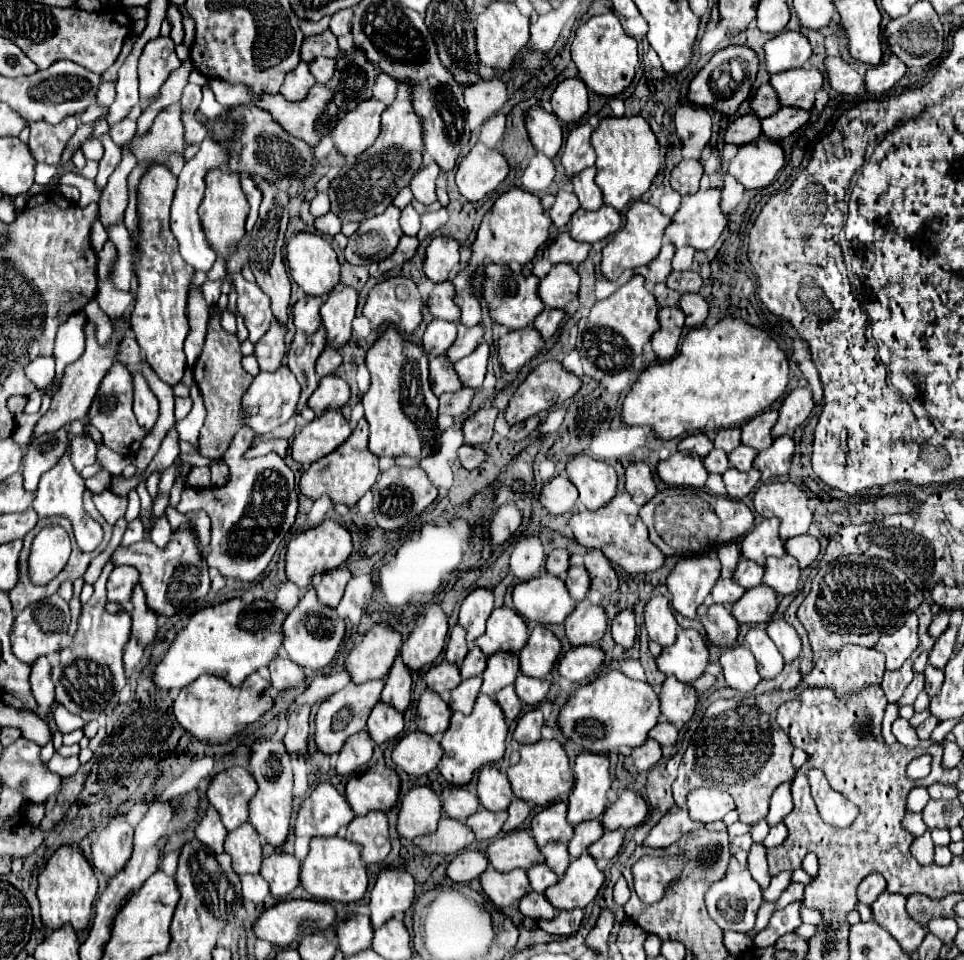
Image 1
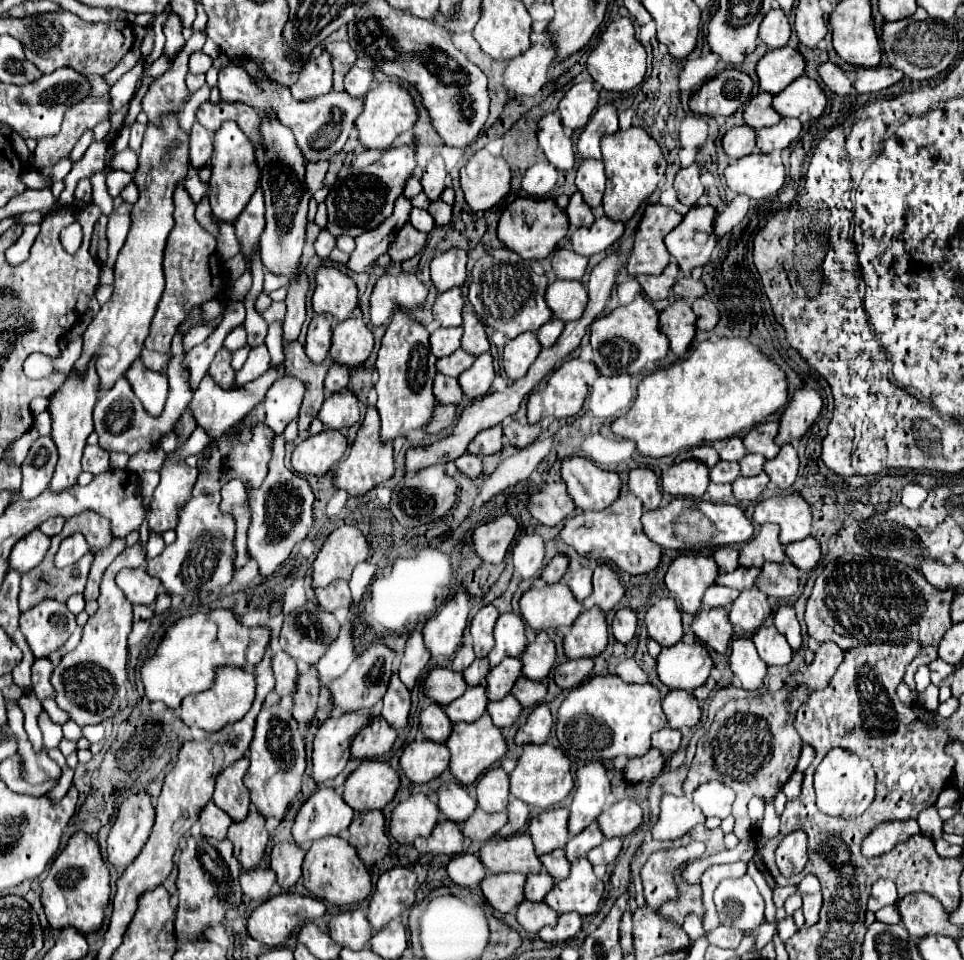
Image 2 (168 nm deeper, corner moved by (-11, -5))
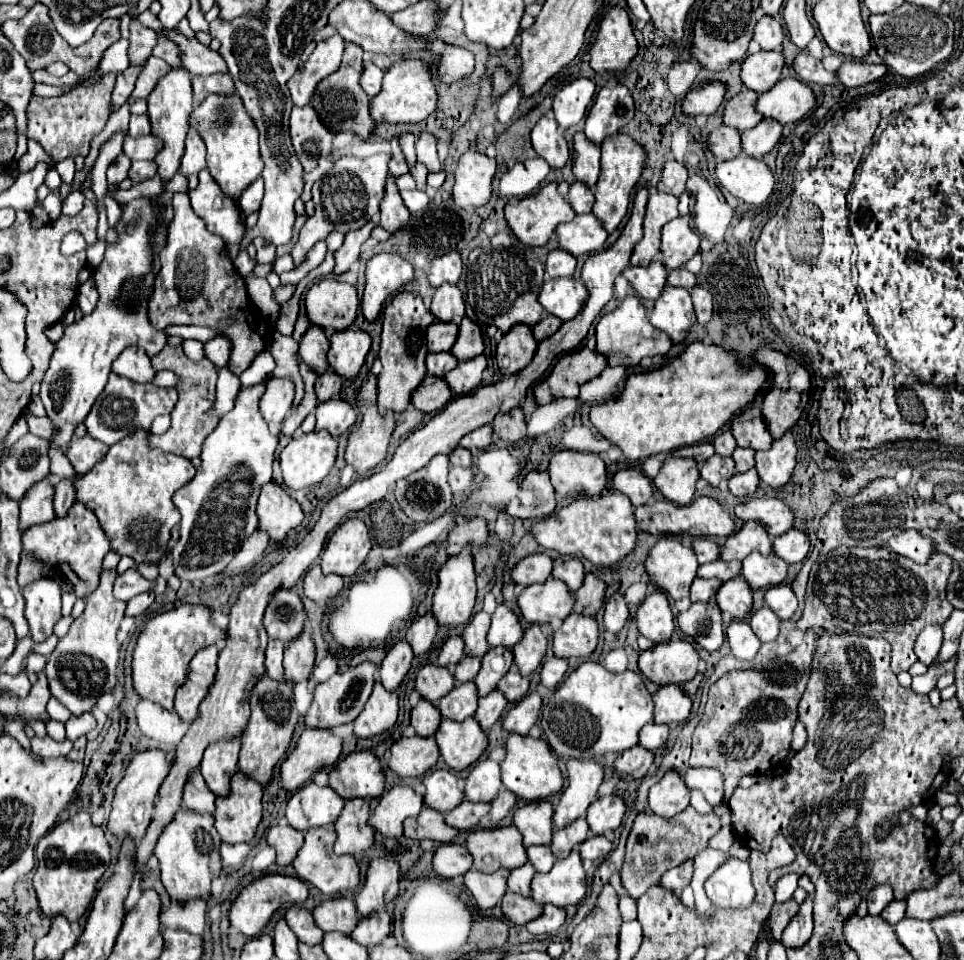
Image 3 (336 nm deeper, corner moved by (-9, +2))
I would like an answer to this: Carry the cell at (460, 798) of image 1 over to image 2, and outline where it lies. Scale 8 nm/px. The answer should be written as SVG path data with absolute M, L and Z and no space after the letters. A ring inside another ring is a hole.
M456 781L452 783L444 783L438 787L436 791L438 795L438 809L440 813L454 823L464 823L476 809L476 799L472 799L468 795L468 791L458 785Z

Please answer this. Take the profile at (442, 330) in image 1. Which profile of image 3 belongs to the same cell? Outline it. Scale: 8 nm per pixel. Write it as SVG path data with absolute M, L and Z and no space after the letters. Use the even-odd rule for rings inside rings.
M434 320L426 328L426 346L430 352L444 352L444 350L450 350L454 346L456 336L458 336L456 324Z

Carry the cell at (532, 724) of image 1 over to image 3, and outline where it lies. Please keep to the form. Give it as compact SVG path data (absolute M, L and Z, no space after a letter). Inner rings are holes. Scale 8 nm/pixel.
M530 692L522 702L518 702L508 712L508 716L504 718L504 728L508 732L526 736L530 732L530 728L536 724L540 712L542 712L542 698L538 692Z

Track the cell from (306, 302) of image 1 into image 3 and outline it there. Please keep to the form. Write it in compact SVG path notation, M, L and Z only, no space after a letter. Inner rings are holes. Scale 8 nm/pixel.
M312 324L306 334L302 336L300 340L300 350L298 350L298 356L308 364L312 366L312 370L318 370L318 372L324 372L328 370L328 362L326 362L326 352L330 348L330 342L324 334L324 328Z

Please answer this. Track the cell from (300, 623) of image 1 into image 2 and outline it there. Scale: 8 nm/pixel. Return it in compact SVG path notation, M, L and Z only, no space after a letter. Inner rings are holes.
M306 601L302 607L284 615L280 647L304 665L314 665L326 647L338 637L336 617L316 603Z

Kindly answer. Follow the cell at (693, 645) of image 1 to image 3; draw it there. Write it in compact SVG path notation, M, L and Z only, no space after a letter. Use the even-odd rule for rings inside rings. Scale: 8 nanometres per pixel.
M670 640L670 642L664 642L664 644L656 644L654 648L642 652L640 660L638 660L638 666L646 674L648 680L652 680L658 686L664 686L664 684L670 684L670 682L684 684L684 682L692 680L698 674L698 662L700 662L700 656L690 642Z

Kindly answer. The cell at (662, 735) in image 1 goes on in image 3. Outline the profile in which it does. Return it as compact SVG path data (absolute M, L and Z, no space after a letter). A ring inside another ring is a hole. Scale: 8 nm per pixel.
M648 722L642 730L640 730L640 746L644 746L646 750L658 750L660 746L666 744L670 734L670 728L666 724L656 724L656 722Z

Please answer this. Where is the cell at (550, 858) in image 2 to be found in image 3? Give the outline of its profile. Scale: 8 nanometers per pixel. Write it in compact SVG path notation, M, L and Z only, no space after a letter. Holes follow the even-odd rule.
M532 846L532 848L528 848L528 860L536 868L536 872L550 872L554 862L556 862L550 846Z

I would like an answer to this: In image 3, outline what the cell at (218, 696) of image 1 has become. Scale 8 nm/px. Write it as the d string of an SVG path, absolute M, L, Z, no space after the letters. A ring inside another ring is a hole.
M208 646L200 650L190 662L188 682L176 692L176 712L182 720L194 722L198 718L200 702L206 698L208 688L214 684L218 668L218 646Z

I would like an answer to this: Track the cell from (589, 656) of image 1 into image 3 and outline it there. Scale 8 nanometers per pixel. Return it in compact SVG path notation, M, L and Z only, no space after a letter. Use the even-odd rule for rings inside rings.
M550 658L550 660L546 660L544 666L542 666L540 682L542 682L546 688L554 690L554 688L562 682L562 678L564 678L566 672L568 672L568 660L564 660L564 658Z

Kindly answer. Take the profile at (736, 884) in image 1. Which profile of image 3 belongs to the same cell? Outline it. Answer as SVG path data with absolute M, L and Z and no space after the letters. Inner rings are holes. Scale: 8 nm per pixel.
M730 858L726 864L722 864L706 880L704 888L716 908L748 908L756 896L748 862L736 858Z

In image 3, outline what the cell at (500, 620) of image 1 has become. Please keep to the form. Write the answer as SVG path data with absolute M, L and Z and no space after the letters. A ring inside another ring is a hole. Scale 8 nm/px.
M498 606L492 614L492 626L488 630L488 644L514 648L522 636L524 636L524 628L518 616L506 606Z

